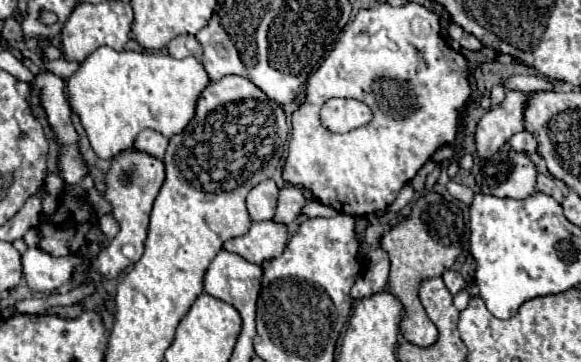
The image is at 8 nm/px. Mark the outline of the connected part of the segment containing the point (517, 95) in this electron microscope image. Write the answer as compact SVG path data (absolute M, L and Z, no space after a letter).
M508 90L500 106L488 110L476 128L476 148L480 158L490 158L510 140L512 134L524 130L524 110L530 94Z

